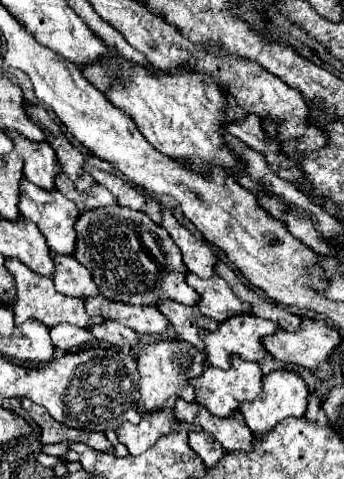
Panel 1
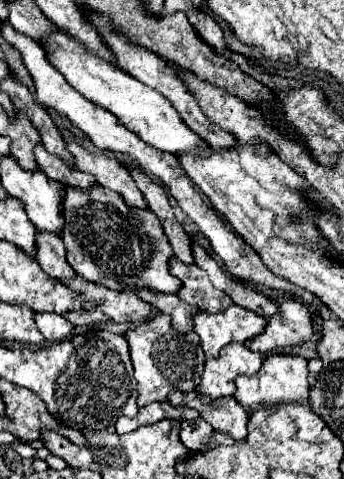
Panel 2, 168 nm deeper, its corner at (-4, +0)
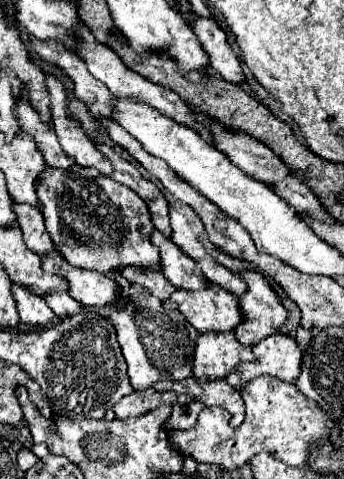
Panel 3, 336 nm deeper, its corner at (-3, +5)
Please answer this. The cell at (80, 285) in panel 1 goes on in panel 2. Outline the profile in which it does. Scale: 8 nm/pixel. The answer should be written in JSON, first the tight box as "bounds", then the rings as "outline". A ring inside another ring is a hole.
{"bounds":[36,232,76,280],"outline":[[[36,232],[36,258],[40,268],[58,280],[74,278],[76,272],[66,262],[66,250],[62,244],[62,238],[52,232]]]}

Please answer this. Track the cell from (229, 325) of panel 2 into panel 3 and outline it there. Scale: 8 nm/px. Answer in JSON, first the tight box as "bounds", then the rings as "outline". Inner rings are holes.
{"bounds":[171,285,243,333],"outline":[[[217,285],[201,291],[177,289],[171,299],[199,333],[235,331],[235,327],[243,321],[239,299]]]}

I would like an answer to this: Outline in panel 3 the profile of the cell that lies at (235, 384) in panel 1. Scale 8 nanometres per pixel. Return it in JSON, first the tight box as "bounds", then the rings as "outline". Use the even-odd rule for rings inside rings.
{"bounds":[193,331,253,379],"outline":[[[233,331],[229,333],[203,333],[197,339],[193,373],[195,379],[225,379],[241,361],[253,361],[251,347],[237,343]]]}

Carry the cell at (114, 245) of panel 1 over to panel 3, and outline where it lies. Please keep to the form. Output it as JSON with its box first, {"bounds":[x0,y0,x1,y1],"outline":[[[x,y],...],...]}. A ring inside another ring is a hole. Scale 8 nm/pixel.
{"bounds":[37,165,159,275],"outline":[[[73,165],[71,169],[47,167],[37,181],[37,197],[45,227],[57,251],[73,265],[103,275],[121,267],[159,267],[159,251],[151,243],[153,223],[141,197],[129,187],[101,175],[97,169]]]}

